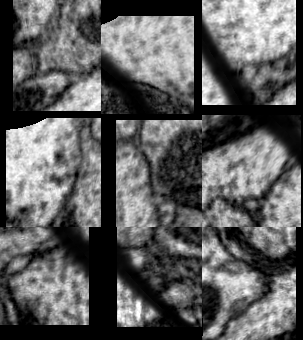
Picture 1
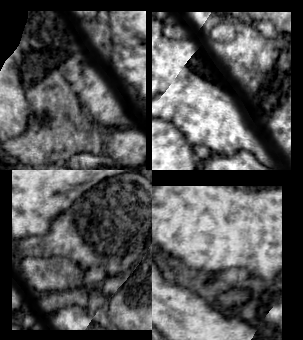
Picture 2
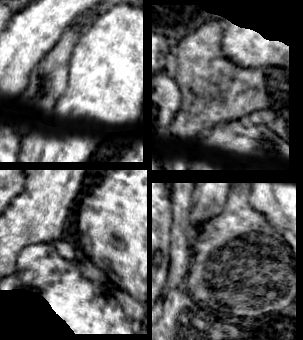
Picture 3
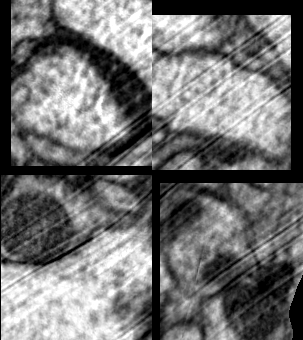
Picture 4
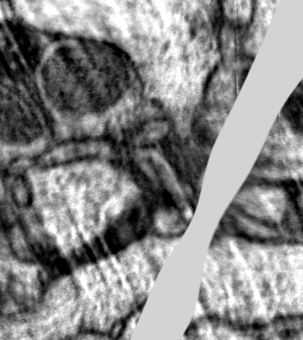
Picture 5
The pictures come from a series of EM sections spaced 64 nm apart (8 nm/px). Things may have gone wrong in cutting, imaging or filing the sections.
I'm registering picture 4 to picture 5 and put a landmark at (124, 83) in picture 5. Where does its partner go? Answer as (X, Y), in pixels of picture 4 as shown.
(67, 233)

